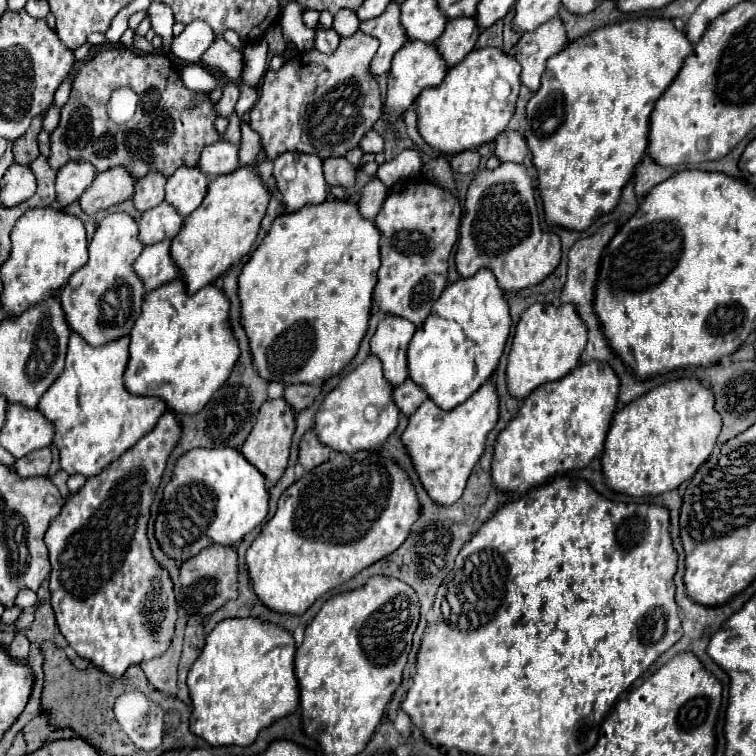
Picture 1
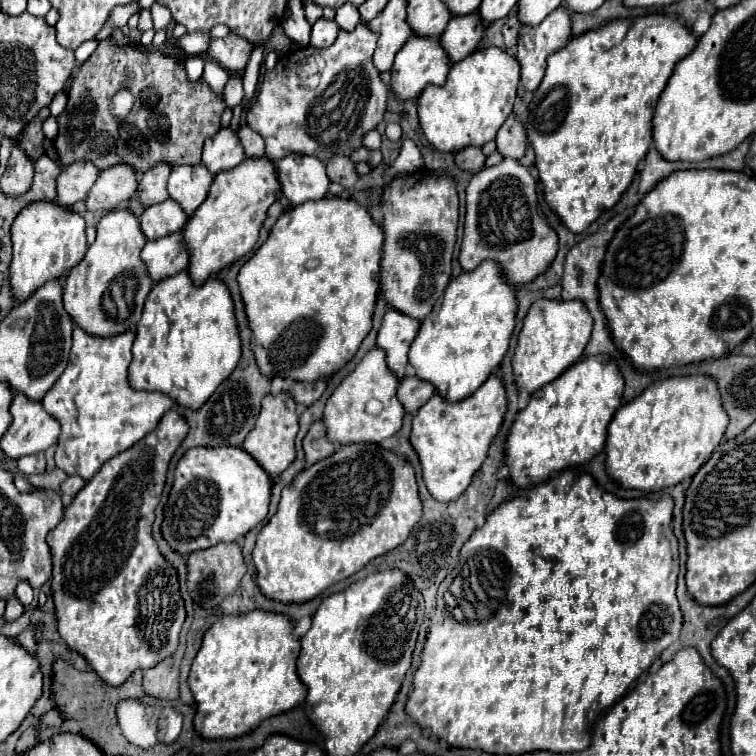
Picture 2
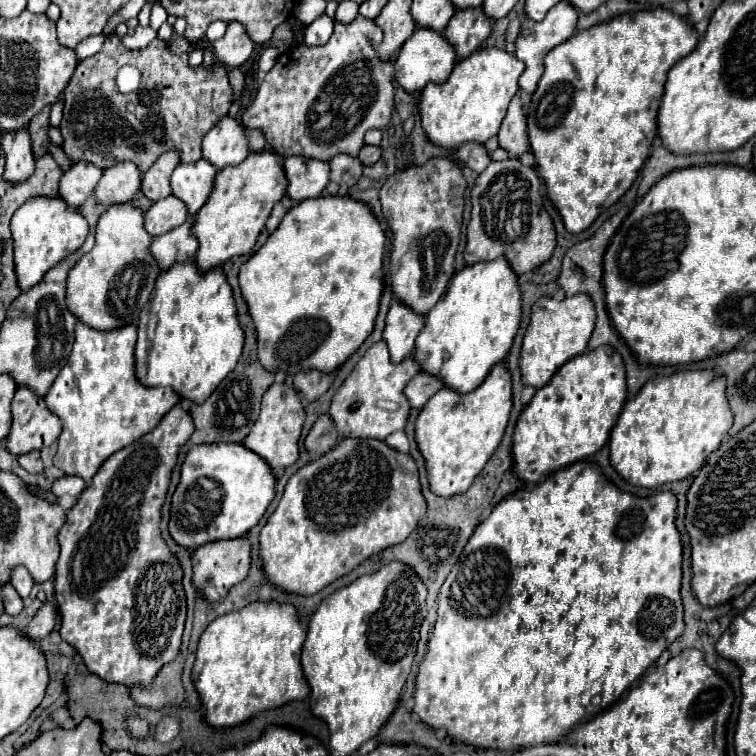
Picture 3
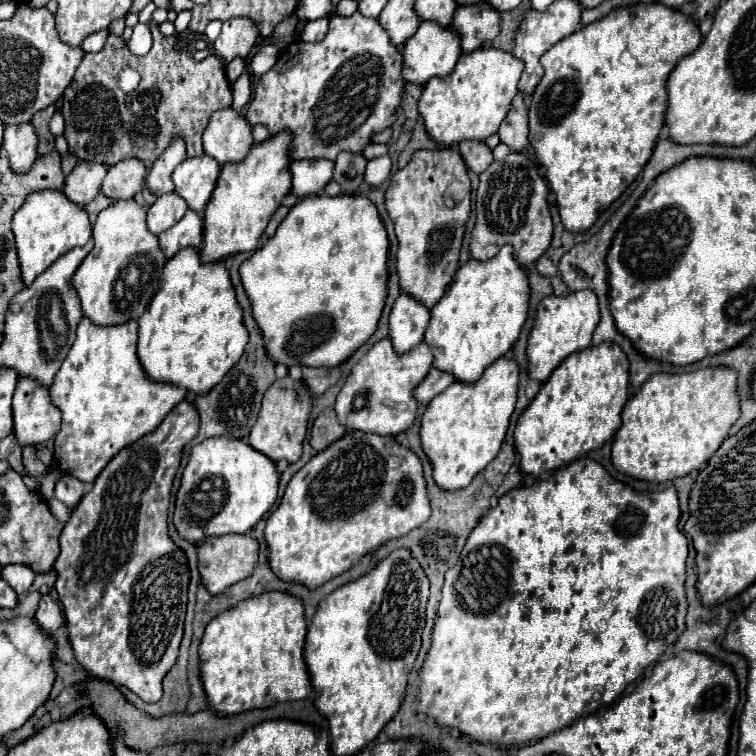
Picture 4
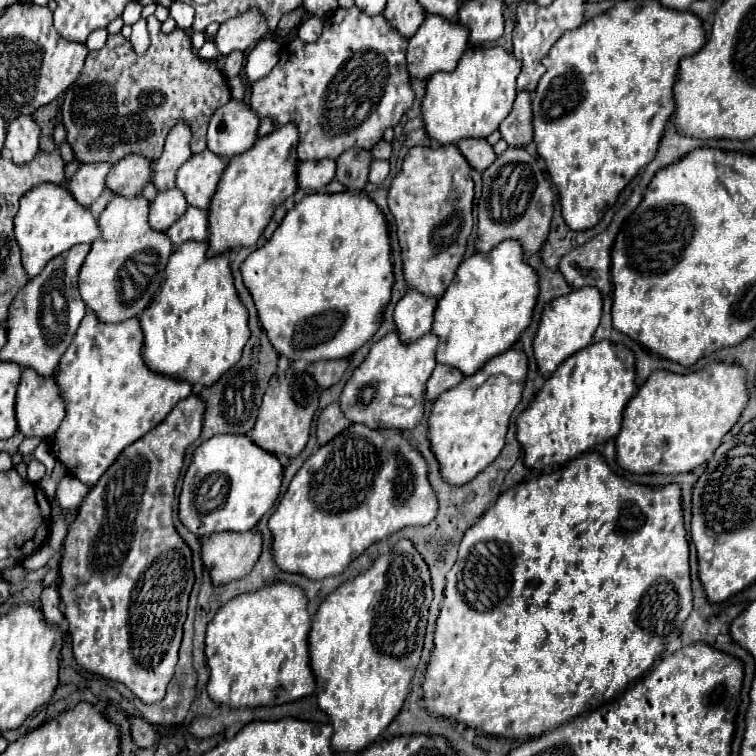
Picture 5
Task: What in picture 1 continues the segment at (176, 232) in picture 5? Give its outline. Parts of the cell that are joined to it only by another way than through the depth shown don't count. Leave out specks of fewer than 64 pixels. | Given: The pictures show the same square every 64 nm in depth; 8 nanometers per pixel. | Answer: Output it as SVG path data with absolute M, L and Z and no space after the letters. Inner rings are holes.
M164 240L164 244L152 244L144 248L134 262L134 272L144 282L146 292L180 276L180 268L170 256L170 244L172 240Z

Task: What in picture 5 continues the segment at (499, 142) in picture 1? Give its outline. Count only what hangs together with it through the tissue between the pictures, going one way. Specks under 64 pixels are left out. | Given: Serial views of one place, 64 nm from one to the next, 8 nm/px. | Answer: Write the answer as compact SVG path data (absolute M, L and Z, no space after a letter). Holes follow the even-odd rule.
M518 92L512 112L500 124L502 138L508 142L508 146L528 146L532 142L534 128L532 128L532 106L530 104L532 104L530 94Z

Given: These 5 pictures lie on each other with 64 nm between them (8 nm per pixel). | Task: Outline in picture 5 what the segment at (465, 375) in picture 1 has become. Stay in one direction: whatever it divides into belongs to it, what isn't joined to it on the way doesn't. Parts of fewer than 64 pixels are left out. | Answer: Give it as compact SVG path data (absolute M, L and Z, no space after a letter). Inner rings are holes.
M504 240L488 254L476 252L474 256L466 258L460 264L460 268L456 270L456 276L454 276L452 284L448 286L448 290L438 300L434 326L432 326L432 332L436 336L440 336L440 344L436 350L438 362L450 364L450 366L462 370L466 376L474 374L492 356L504 352L520 338L520 334L528 328L528 324L532 320L532 314L534 314L534 308L538 302L538 294L540 294L538 272L528 264L518 240Z

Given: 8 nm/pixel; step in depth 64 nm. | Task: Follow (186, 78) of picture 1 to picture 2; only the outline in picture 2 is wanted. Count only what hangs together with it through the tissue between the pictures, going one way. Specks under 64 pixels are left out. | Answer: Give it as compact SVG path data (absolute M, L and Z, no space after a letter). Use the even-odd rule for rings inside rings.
M192 56L186 60L186 74L190 80L202 78L202 70L204 70L204 58L202 56Z

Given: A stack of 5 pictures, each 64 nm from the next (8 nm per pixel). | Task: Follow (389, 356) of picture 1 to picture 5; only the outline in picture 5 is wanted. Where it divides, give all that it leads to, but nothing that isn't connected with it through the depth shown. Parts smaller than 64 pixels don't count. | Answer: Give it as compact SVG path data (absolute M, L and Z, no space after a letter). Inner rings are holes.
M408 290L404 298L398 302L394 310L394 322L396 330L400 332L400 338L404 342L416 340L422 334L430 332L434 324L434 310L438 300L432 300L430 296L420 296L420 292Z

